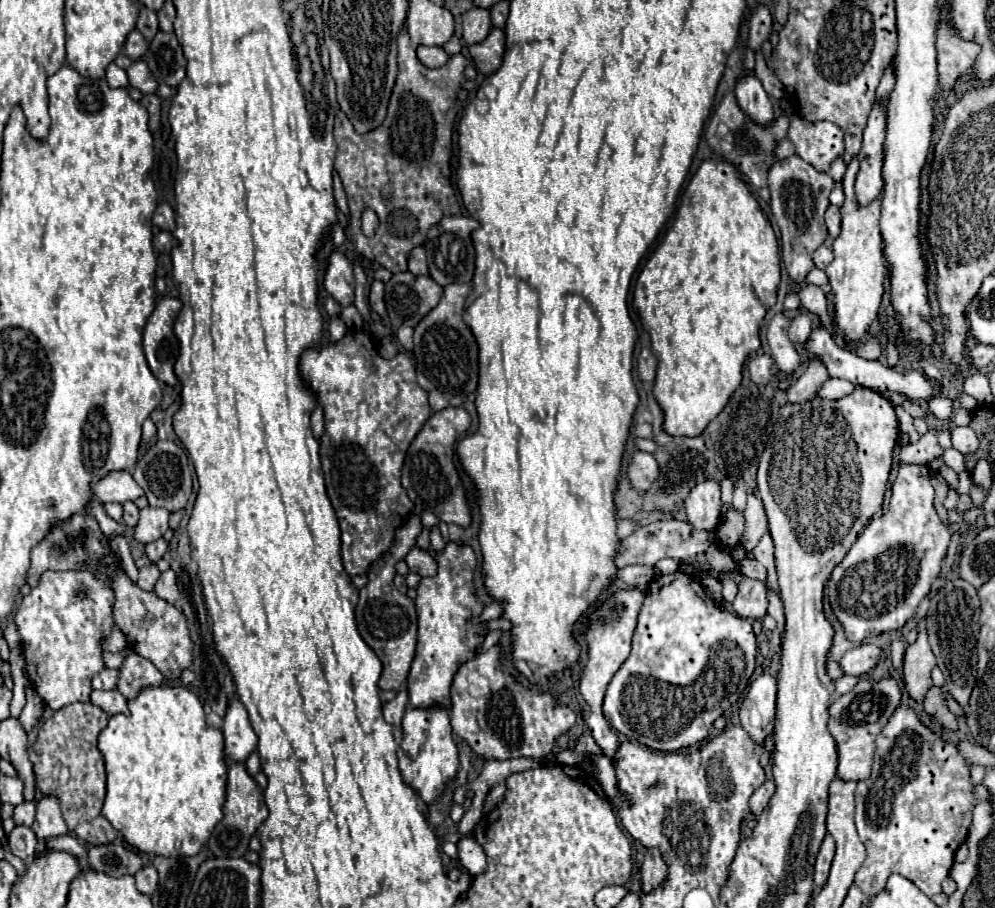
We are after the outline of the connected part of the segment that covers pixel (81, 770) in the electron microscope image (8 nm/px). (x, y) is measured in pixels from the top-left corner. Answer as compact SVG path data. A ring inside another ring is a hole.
M70 703L54 711L42 725L38 741L30 751L30 761L36 775L36 787L44 795L54 795L60 801L64 821L76 837L92 845L112 843L120 833L102 815L102 791L106 791L106 773L102 753L96 749L96 737L104 729L108 715L92 703ZM68 771L68 781L60 783L60 773Z

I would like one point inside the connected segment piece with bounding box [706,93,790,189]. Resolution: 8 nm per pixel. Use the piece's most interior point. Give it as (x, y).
(748, 146)

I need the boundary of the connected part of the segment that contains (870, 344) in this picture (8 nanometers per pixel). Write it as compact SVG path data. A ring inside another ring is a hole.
M868 339L864 345L850 347L850 351L854 351L856 355L862 355L866 359L878 359L880 357L880 343L878 343L878 339Z

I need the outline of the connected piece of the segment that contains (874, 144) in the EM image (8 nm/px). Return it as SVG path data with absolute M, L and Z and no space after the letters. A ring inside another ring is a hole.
M874 105L868 125L864 129L864 141L858 153L860 171L854 185L856 203L860 207L880 197L880 189L884 187L884 181L880 177L880 169L884 163L884 129L886 129L884 113L886 113L884 105Z

